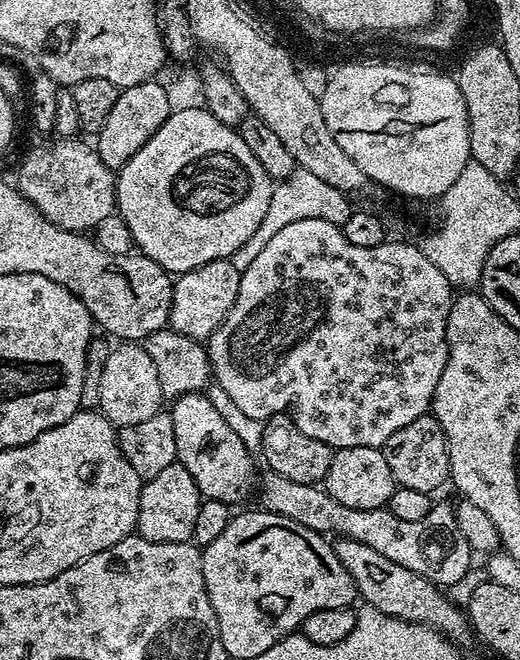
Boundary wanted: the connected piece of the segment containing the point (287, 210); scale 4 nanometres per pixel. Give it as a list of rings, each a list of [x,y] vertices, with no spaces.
[[[297,168],[286,179],[279,181],[272,190],[270,205],[267,206],[266,215],[262,220],[262,225],[254,230],[248,242],[244,242],[241,247],[229,257],[231,264],[240,273],[258,258],[263,247],[267,245],[275,234],[285,226],[290,226],[292,222],[298,222],[304,218],[320,218],[322,221],[329,221],[332,224],[343,225],[346,218],[352,211],[352,205],[348,202],[349,197],[340,190],[335,190],[334,186],[327,185],[322,178],[315,177],[310,171]]]

